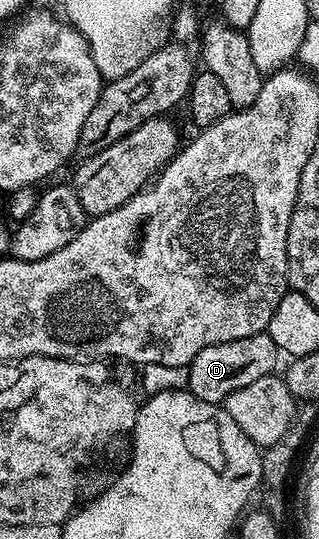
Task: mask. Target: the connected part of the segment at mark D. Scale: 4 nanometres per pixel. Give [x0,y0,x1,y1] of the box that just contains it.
[186,331,278,405]

